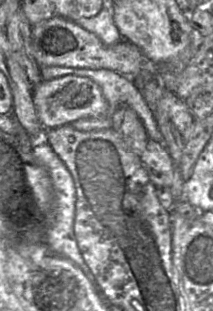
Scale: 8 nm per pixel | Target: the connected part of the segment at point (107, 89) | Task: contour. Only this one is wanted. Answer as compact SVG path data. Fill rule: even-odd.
M61 66L39 67L42 81L64 75L87 77L102 90L109 107L114 111L121 105L131 107L141 120L149 140L163 143L163 135L158 123L144 98L130 77L108 69L72 68Z

